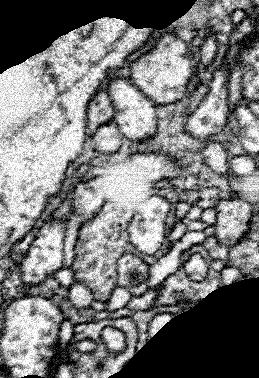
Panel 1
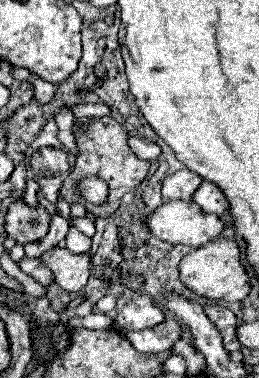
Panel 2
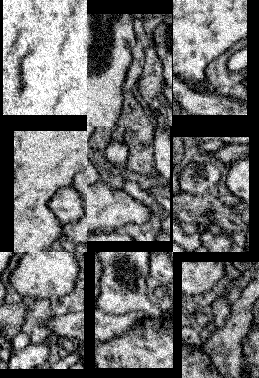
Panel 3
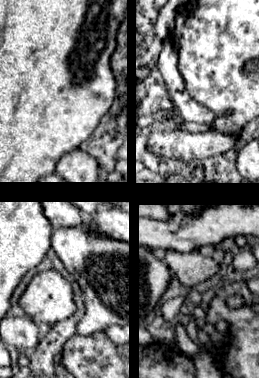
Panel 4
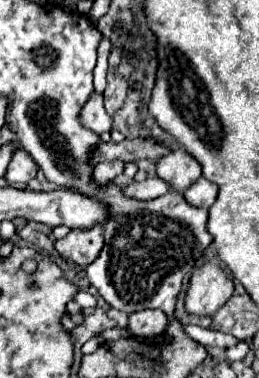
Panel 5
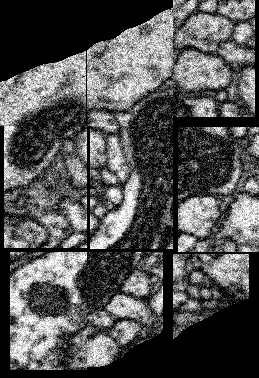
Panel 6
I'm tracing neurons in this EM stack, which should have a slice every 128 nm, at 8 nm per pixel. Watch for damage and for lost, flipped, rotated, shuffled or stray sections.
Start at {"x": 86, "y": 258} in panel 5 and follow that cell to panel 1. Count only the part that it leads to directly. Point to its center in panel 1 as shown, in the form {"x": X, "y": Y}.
{"x": 234, "y": 217}

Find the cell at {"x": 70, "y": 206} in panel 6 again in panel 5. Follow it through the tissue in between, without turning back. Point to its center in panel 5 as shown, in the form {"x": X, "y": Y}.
{"x": 93, "y": 117}

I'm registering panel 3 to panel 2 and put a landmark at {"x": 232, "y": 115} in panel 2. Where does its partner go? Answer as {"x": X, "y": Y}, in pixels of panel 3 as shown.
{"x": 28, "y": 103}

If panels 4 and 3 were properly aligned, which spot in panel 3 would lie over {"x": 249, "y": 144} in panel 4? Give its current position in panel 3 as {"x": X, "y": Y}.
{"x": 232, "y": 161}

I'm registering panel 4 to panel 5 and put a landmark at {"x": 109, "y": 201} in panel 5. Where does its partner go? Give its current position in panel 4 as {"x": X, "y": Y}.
{"x": 158, "y": 216}

